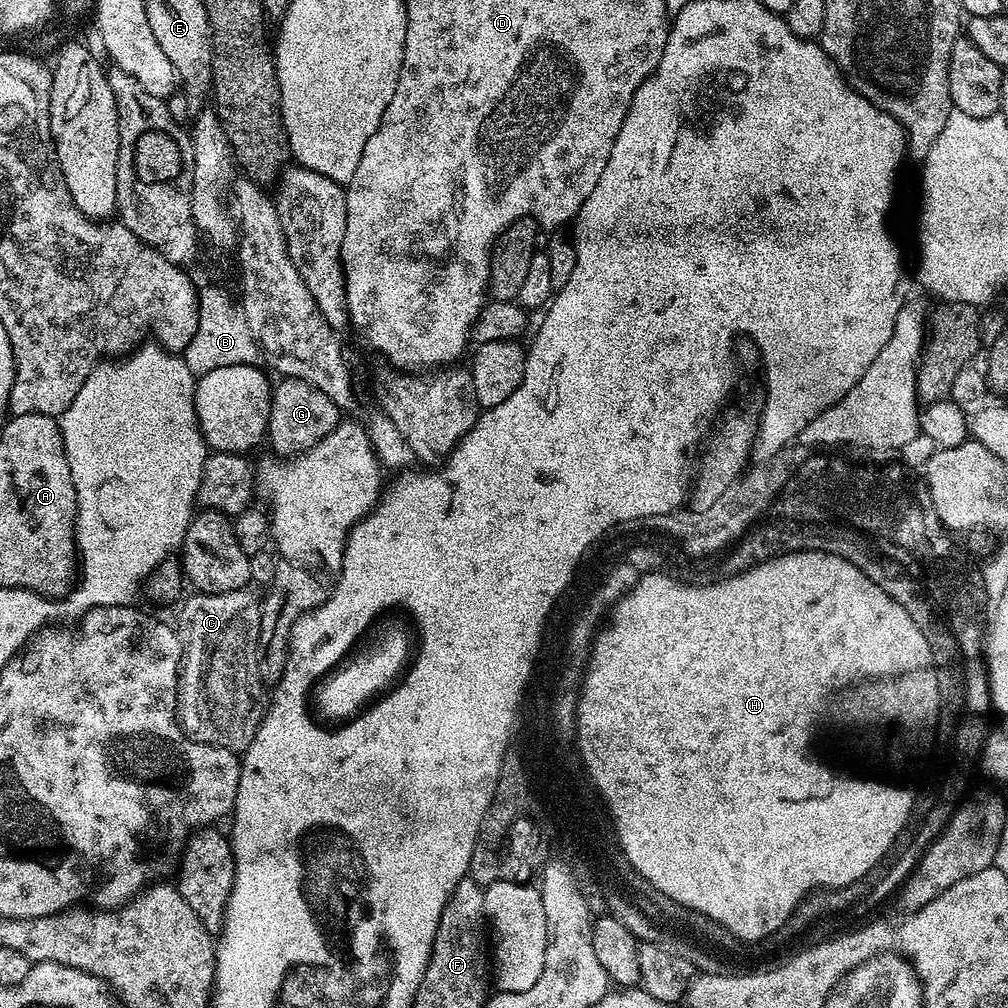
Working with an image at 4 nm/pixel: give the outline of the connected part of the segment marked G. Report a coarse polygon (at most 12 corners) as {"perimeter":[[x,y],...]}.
{"perimeter":[[306,381],[272,389],[267,443],[281,458],[309,452],[342,410]]}

